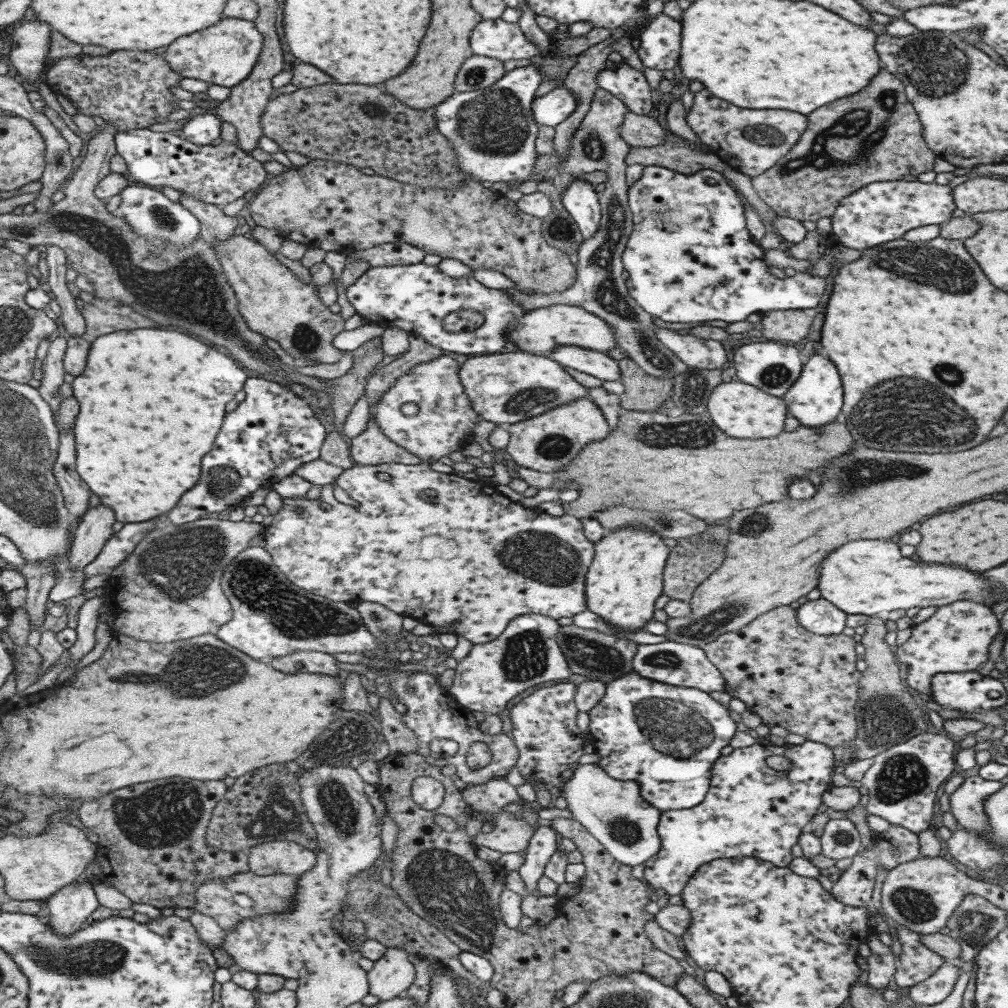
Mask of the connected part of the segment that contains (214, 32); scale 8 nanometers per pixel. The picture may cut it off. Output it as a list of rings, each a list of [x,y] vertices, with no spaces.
[[[223,17],[215,24],[191,34],[180,36],[165,47],[163,55],[173,72],[185,78],[195,78],[208,85],[231,88],[251,72],[261,52],[263,37],[252,21]]]

